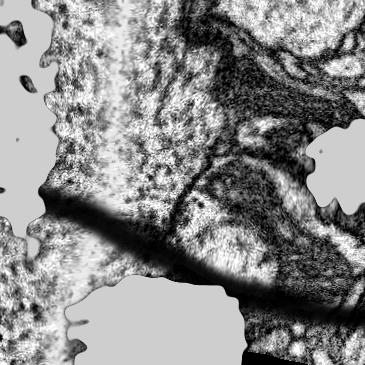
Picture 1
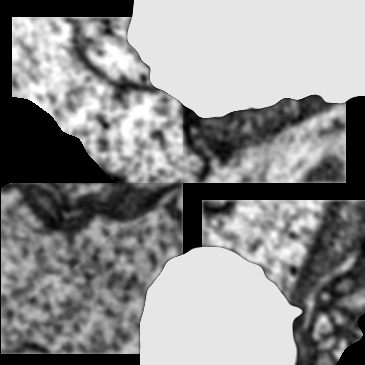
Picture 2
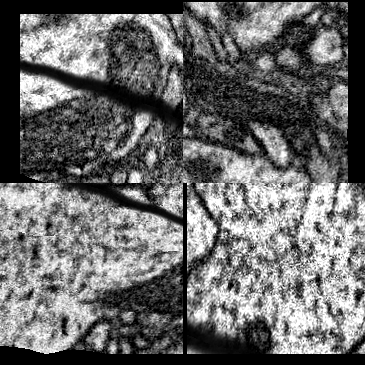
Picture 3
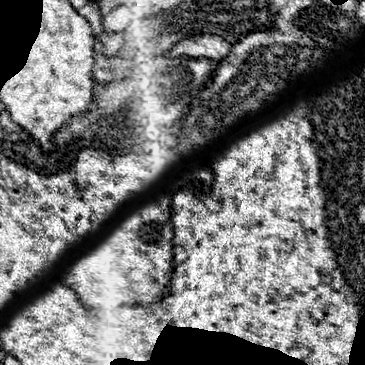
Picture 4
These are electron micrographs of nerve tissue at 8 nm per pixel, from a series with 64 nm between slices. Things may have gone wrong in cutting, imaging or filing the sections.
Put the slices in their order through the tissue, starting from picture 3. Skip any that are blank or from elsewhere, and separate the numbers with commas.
3, 1, 4, 2

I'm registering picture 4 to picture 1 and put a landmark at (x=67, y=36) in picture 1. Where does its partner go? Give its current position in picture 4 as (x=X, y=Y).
(x=4, y=279)

